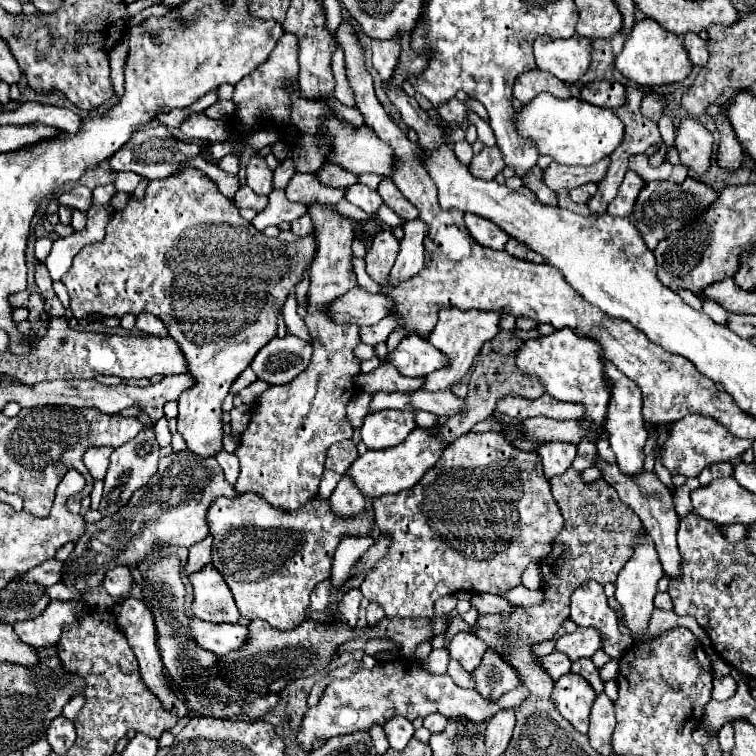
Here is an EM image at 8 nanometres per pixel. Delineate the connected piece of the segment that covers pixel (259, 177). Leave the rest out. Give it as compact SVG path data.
M258 157L250 159L250 165L246 169L246 183L254 189L254 193L270 195L274 189L272 177L274 177L274 173L270 171L270 167L266 165L264 159L258 159Z

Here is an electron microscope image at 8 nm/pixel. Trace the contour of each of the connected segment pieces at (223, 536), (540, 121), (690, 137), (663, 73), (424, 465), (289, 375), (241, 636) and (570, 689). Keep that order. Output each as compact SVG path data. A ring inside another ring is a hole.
M244 493L238 497L220 497L216 499L208 513L206 513L210 535L216 541L216 547L212 547L212 565L224 575L238 611L242 617L254 621L264 619L276 629L292 629L304 621L304 611L310 607L310 591L316 587L316 583L330 577L332 567L332 555L336 545L340 543L342 535L366 535L370 523L374 521L372 511L364 511L358 519L350 519L344 523L342 519L336 519L332 511L328 511L328 501L324 499L312 499L312 503L306 503L300 507L300 511L284 513L276 511L270 503L266 503L262 497L254 493Z
M540 93L530 103L522 105L522 109L514 113L514 125L516 125L516 131L522 139L536 145L540 155L550 155L552 161L564 163L564 165L592 165L592 163L600 161L602 157L610 155L620 145L620 141L624 137L624 125L620 123L620 119L616 117L614 111L602 109L602 107L590 105L580 99L572 99L572 97L570 99L556 99L548 93Z
M680 117L674 145L678 149L680 163L688 165L696 173L704 173L708 169L714 139L700 121L694 117Z
M644 19L632 27L632 33L628 35L624 49L616 57L614 67L630 81L636 81L646 87L658 87L684 81L692 69L692 63L688 63L688 55L678 35L668 33L654 19Z
M416 427L398 447L390 447L384 451L366 451L348 467L344 475L354 481L354 485L362 491L366 499L378 499L386 493L400 493L404 489L412 489L412 485L416 485L418 479L422 479L422 475L436 463L442 451L444 445L438 439L430 437L428 429Z
M286 335L284 339L272 339L264 349L260 349L250 367L262 381L284 385L306 369L310 357L312 345L308 341Z
M188 617L186 629L198 647L212 651L216 655L226 655L226 651L238 649L246 639L246 627L238 623L214 625L214 623L204 623L196 617Z
M574 673L560 677L550 697L558 713L564 719L568 719L584 735L588 733L590 709L592 709L594 699L596 695L592 693L592 687L580 675L574 675Z

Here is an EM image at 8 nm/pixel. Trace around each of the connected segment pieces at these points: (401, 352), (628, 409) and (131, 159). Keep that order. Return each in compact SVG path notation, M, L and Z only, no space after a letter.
M406 335L388 355L388 363L406 377L424 377L444 363L444 355L440 355L440 351L436 351L424 337Z
M606 361L606 377L612 381L612 399L608 405L608 413L606 413L606 421L604 421L604 429L608 431L608 441L612 451L616 453L616 463L620 467L620 471L624 475L638 475L644 471L644 443L648 437L648 431L644 427L642 421L642 393L636 387L636 383L632 383L622 371L618 371L616 367L612 367L612 363Z
M164 125L160 127L142 127L136 131L136 135L120 149L116 155L112 155L110 165L114 171L134 171L138 175L144 175L148 179L164 179L170 177L184 159L190 159L194 155L200 155L202 147L196 143L184 143L178 137L174 137Z

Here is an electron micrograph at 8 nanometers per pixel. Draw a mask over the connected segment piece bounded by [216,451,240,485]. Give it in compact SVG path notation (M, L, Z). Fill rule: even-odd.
M220 451L220 453L216 455L216 459L218 459L220 467L224 469L224 475L226 475L228 483L232 483L232 485L234 485L234 483L236 483L236 479L238 479L238 471L240 471L236 455L234 455L234 453L226 453L226 451Z

